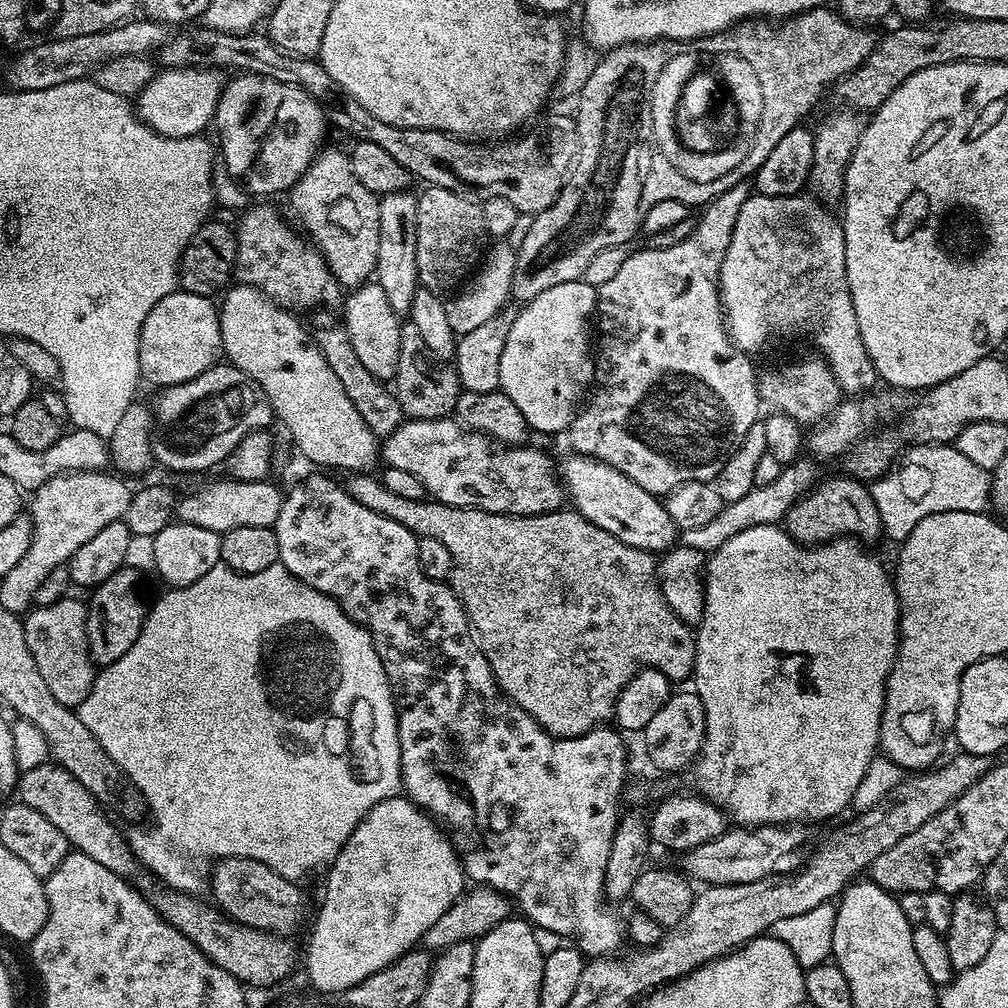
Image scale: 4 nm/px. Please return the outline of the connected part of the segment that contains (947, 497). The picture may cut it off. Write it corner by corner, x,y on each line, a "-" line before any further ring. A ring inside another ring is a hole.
916,442
911,446
913,448
901,460
899,457
895,467
876,477
870,484
885,537
903,542
914,526
922,524
932,514
989,511
992,498
992,474
989,469
977,466
951,443

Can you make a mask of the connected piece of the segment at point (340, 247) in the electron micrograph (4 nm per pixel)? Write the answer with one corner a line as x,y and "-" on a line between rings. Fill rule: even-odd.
325,147
316,153
312,164
302,174
294,187
288,189
286,199
288,208
296,215
295,223
302,229
303,235
319,247
328,269
334,274
341,289
351,290
369,283
373,279
378,262
378,206
379,199
375,192
366,190
362,182
354,175
352,158
347,151
339,152
336,148

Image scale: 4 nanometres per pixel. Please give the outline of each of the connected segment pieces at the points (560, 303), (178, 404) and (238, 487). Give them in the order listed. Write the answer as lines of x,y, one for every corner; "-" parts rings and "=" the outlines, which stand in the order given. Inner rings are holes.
584,278
571,280
562,282
559,286
550,286
550,290
542,290
538,298
523,305
506,337
506,346
502,351
499,391
506,393
510,402
514,402
518,410
522,410
522,418
526,418
533,433
563,433
567,430
576,416
578,405
585,399
593,383
594,336
590,329
594,324
597,289
591,288
586,281
=
217,362
190,382
161,388
155,393
154,427
152,429
152,458
157,465
172,472
204,472
215,464
223,465
227,457
253,429
267,429
274,413
266,394
253,384
245,372
233,364
=
223,478
214,482
197,494
192,494
177,503
177,519
183,523
205,527
218,533
229,532
240,526
273,527
281,510
283,491
272,484
273,481
240,481

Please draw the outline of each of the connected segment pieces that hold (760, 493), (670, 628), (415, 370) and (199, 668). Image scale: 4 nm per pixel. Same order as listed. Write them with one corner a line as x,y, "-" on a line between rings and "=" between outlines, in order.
808,458
793,460
792,463
785,464
782,474
778,474
775,482
770,482
766,486
756,486
750,490
750,494
738,498
738,502
725,504
723,510
705,525
683,529
678,536
679,543
685,548
702,550
705,554
711,554
719,550
727,540
734,538
734,534
742,534
742,530
750,530
750,526
779,525
784,515
790,510
790,506
794,506
794,502
801,500
808,493
808,489
817,483
818,475
816,476
815,466
817,467
=
353,472
343,481
344,488
354,498
354,502
362,502
374,514
382,514
394,522
398,522
406,530
410,530
417,538
438,538
450,550
450,558
454,558
454,566
450,577
452,592
462,602
462,606
468,615
468,622
472,625
472,631
479,643
482,654
492,671
492,677
496,679
496,687
503,695
507,696
512,703
530,714
544,727
551,736
581,736
599,728
605,722
613,719
616,711
616,699
622,694
622,690
630,682
630,678
637,676
643,668
653,668
673,682
679,682
693,675
696,666
696,638
693,629
670,610
666,598
660,589
658,579
658,560
655,555
646,550
638,550
618,538
614,534
606,534
594,522
580,515
575,510
557,510
555,512
543,512
537,516
505,516
503,512
483,512
477,508
455,508
449,504
441,504
439,500
425,498
402,498
399,494
393,494
386,490
383,479
372,477
368,472
=
410,322
400,325
398,370
394,377
394,391
400,409
410,420
442,420
451,417
456,411
456,403
462,391
455,367
445,366
433,359
426,342
422,342
422,334
418,334
418,326
=
279,562
249,576
218,566
190,586
169,587
164,591
168,592
162,593
156,605
147,609
138,642
134,642
118,662
103,665
97,671
90,694
78,706
86,730
98,738
102,750
114,758
117,766
142,793
150,820
152,816
152,828
136,826
132,833
127,833
128,847
161,885
174,892
200,894
203,888
205,891
206,872
200,869
200,863
203,860
225,860
231,856
254,858
254,862
270,866
270,870
282,878
300,882
303,876
331,865
366,813
378,802
397,795
402,788
396,697
392,695
382,658
378,658
372,633
349,618
340,609
339,602
302,583

